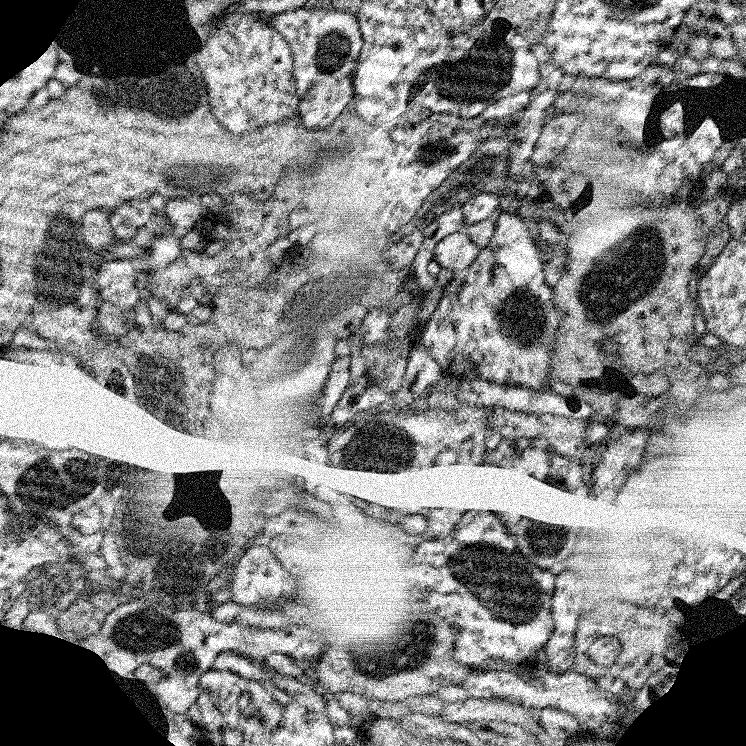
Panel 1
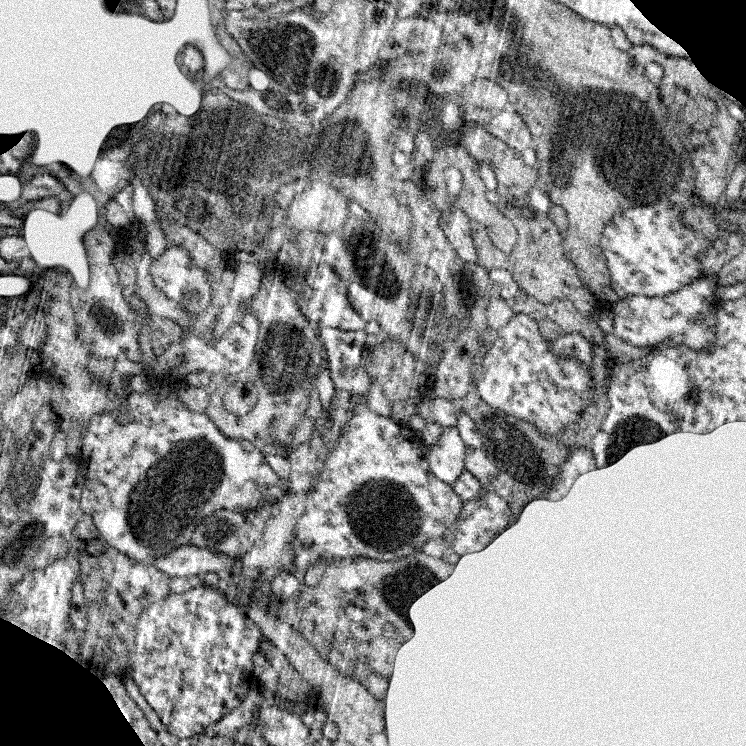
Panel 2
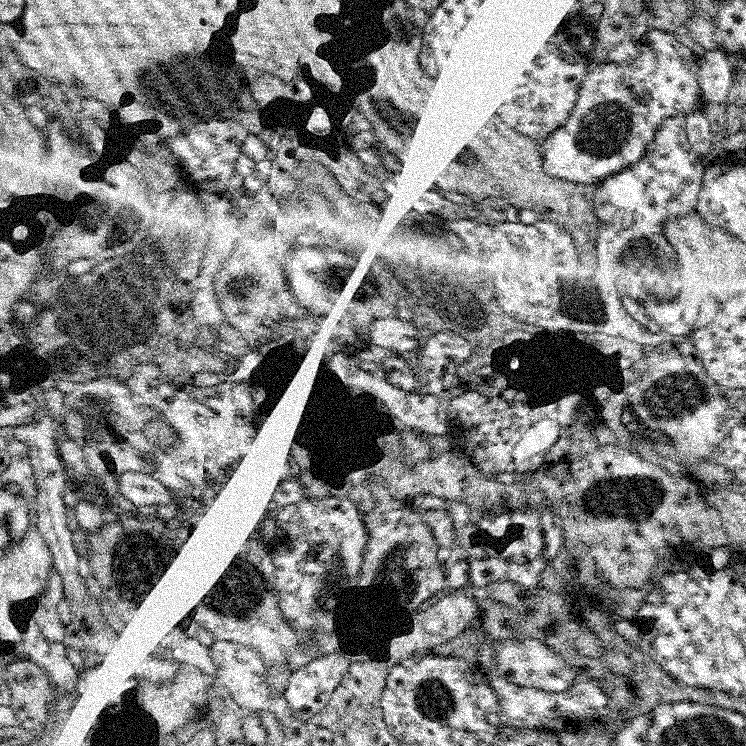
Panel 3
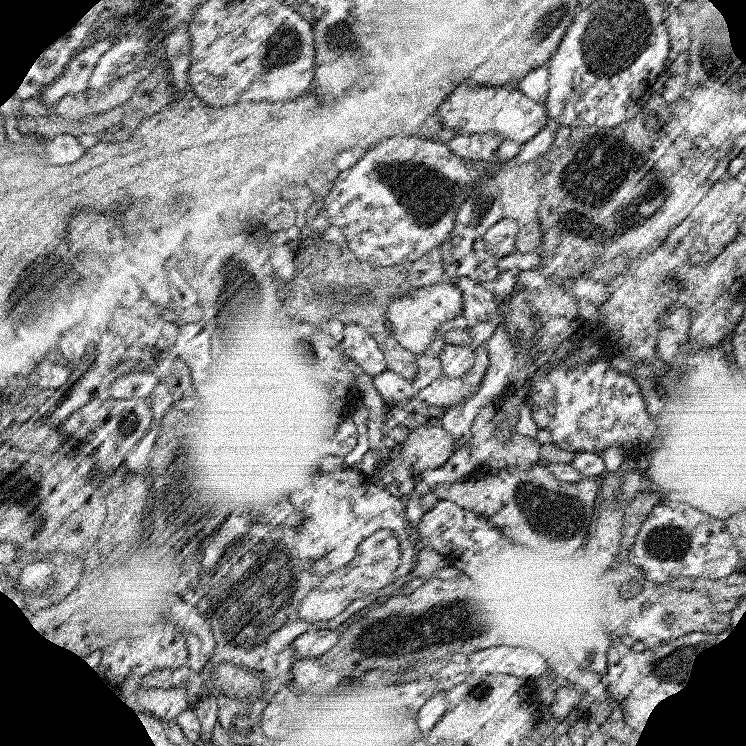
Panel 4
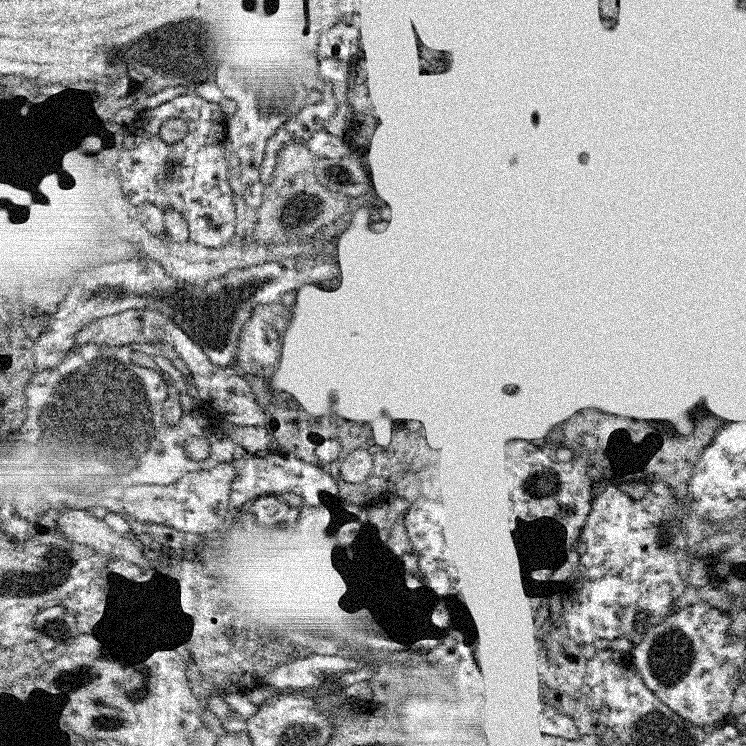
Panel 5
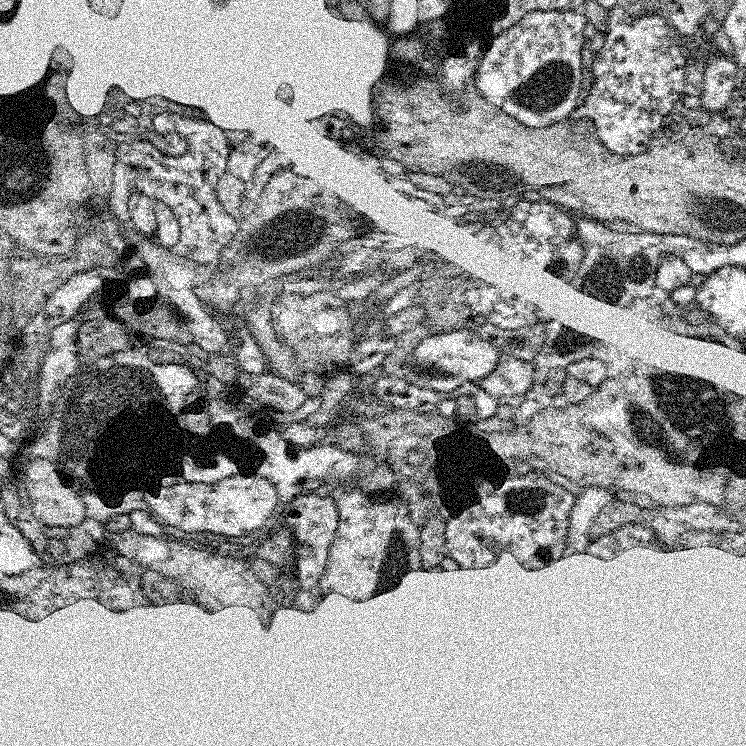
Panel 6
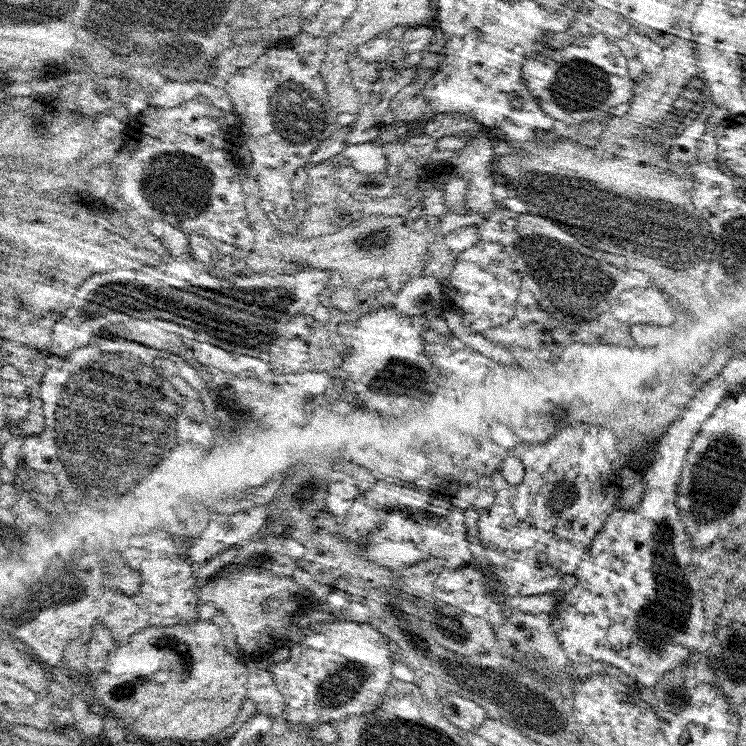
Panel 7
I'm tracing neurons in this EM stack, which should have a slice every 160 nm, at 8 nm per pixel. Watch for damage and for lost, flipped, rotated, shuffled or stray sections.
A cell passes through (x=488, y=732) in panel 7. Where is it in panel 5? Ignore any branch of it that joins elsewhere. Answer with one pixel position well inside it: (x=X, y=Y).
(x=476, y=696)

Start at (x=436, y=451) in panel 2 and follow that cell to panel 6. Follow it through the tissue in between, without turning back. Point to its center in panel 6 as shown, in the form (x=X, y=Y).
(x=446, y=361)

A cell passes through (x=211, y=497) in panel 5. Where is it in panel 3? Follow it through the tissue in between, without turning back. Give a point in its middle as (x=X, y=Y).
(x=138, y=489)

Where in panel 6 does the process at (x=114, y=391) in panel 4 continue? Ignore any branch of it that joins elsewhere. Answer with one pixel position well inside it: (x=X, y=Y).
(x=168, y=230)

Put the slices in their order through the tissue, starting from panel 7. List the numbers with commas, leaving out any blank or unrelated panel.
7, 5, 6, 4, 3, 1, 2

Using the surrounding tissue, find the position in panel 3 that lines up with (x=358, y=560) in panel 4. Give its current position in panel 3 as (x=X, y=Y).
(x=182, y=487)

